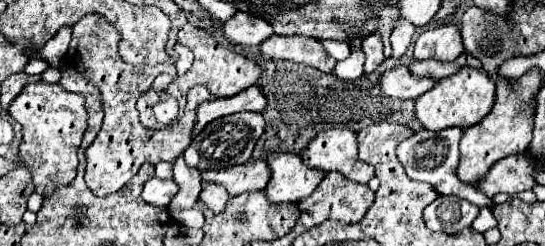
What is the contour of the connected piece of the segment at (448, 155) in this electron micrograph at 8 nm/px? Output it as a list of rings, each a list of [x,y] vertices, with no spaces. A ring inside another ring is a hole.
[[[456,127],[442,129],[440,133],[432,133],[428,129],[416,131],[410,139],[402,141],[400,149],[398,149],[398,155],[400,155],[400,161],[406,169],[406,175],[410,179],[430,183],[442,195],[456,195],[460,199],[468,199],[470,203],[474,203],[478,207],[484,207],[484,205],[492,207],[494,205],[492,199],[488,199],[484,193],[478,193],[472,185],[464,185],[456,177],[456,167],[458,167],[458,159],[460,159],[460,151],[458,151],[460,137],[462,137],[462,129],[456,129]]]

